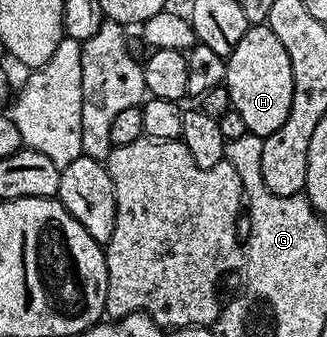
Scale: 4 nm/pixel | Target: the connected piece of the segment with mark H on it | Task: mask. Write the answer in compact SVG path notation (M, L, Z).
M267 23L249 26L238 46L226 58L228 69L223 87L228 90L231 111L242 117L248 130L255 136L269 136L286 122L290 102L294 98L294 74L290 70L290 54L282 46L282 38L268 28Z

